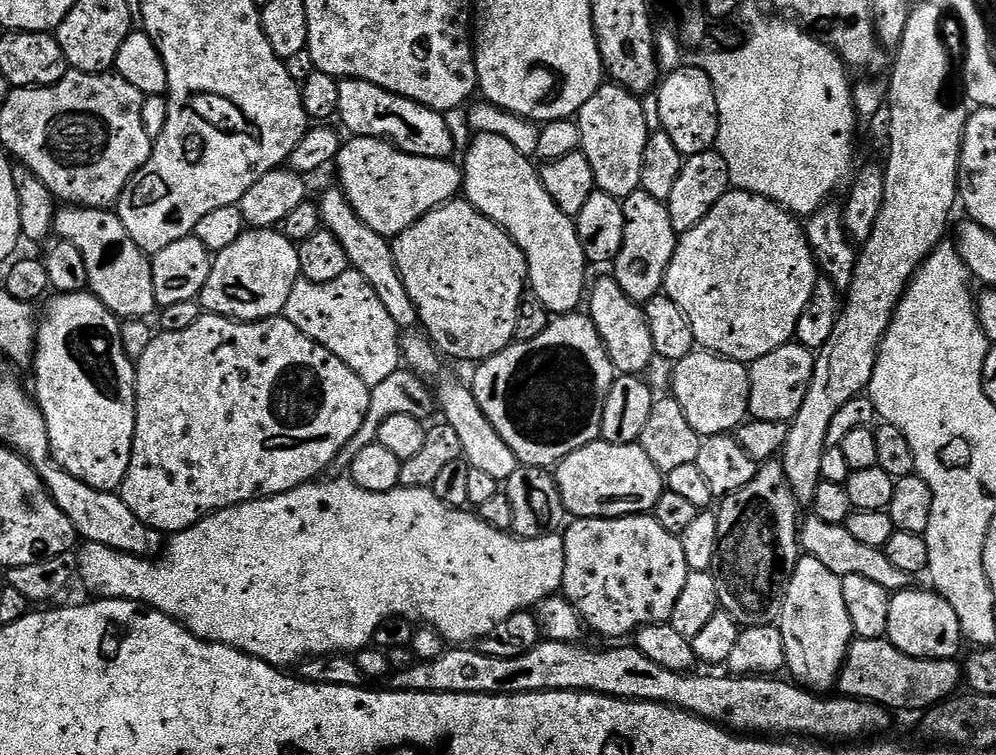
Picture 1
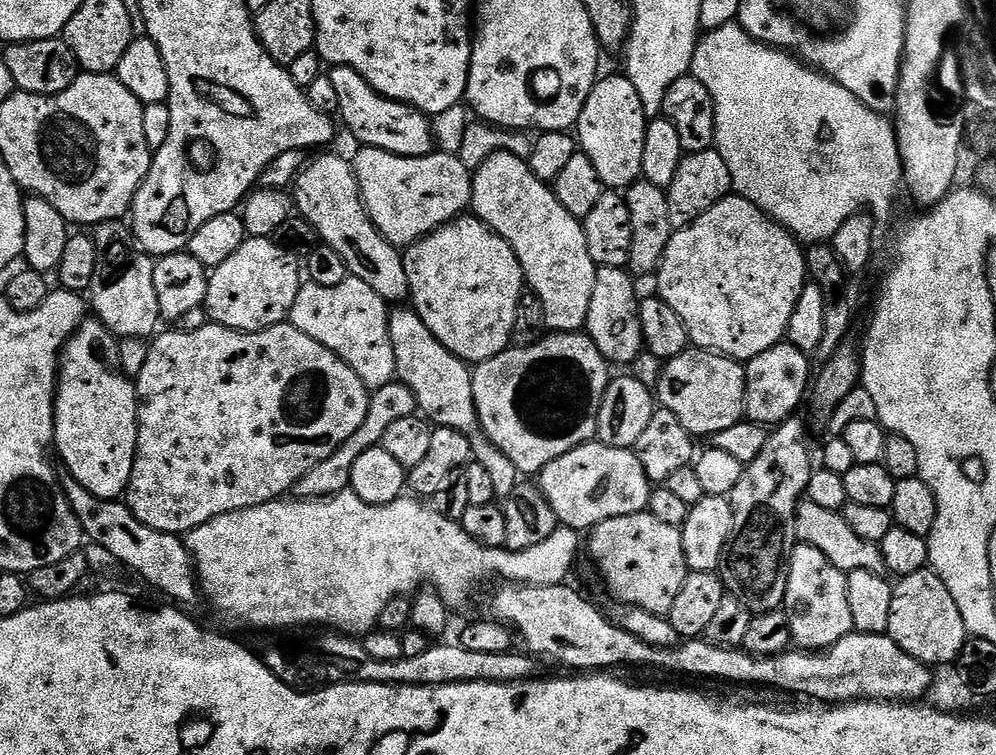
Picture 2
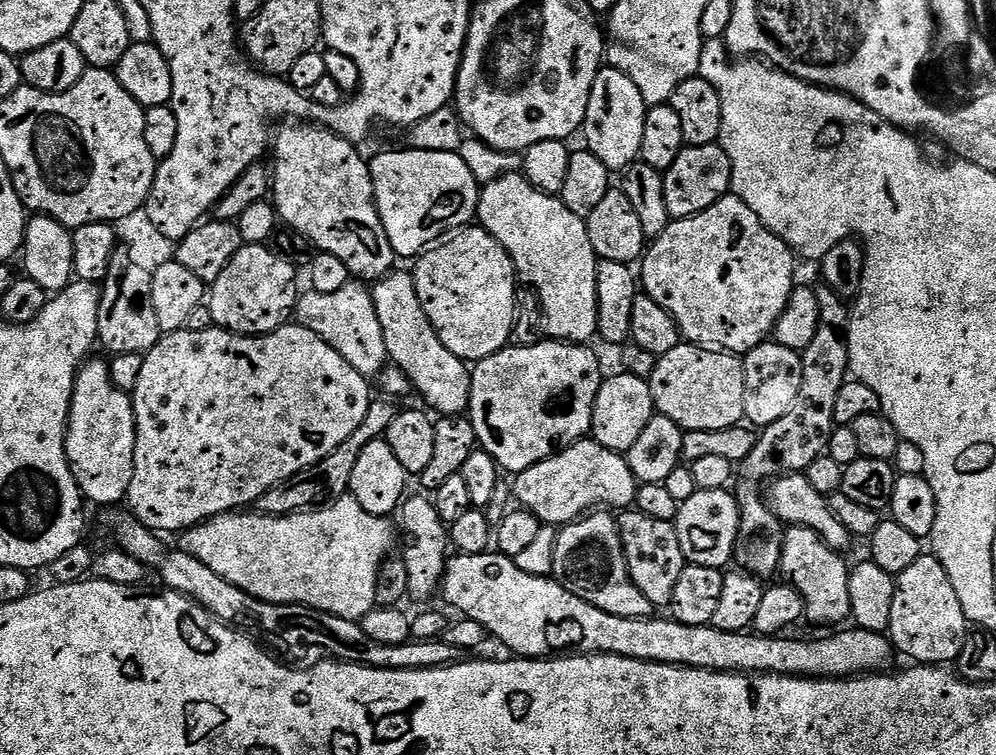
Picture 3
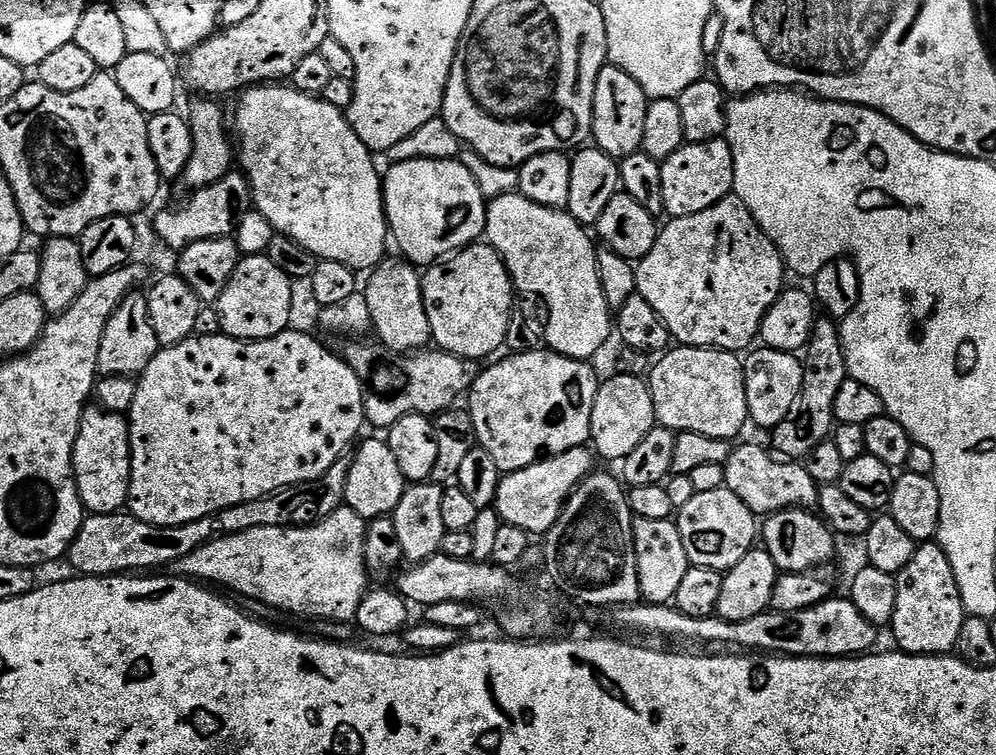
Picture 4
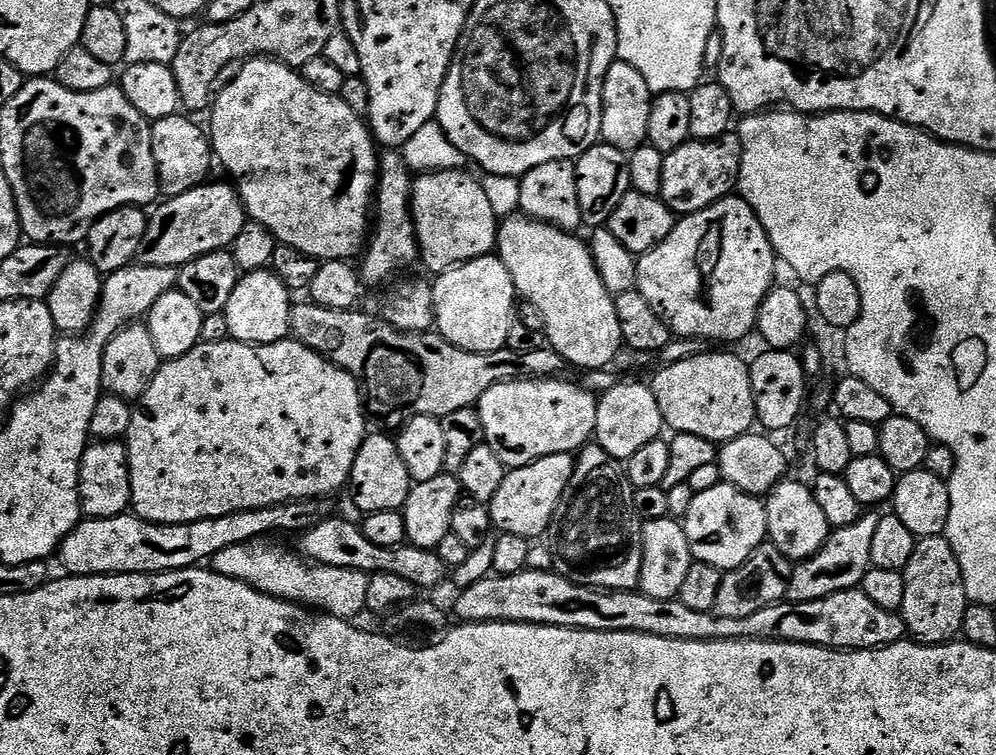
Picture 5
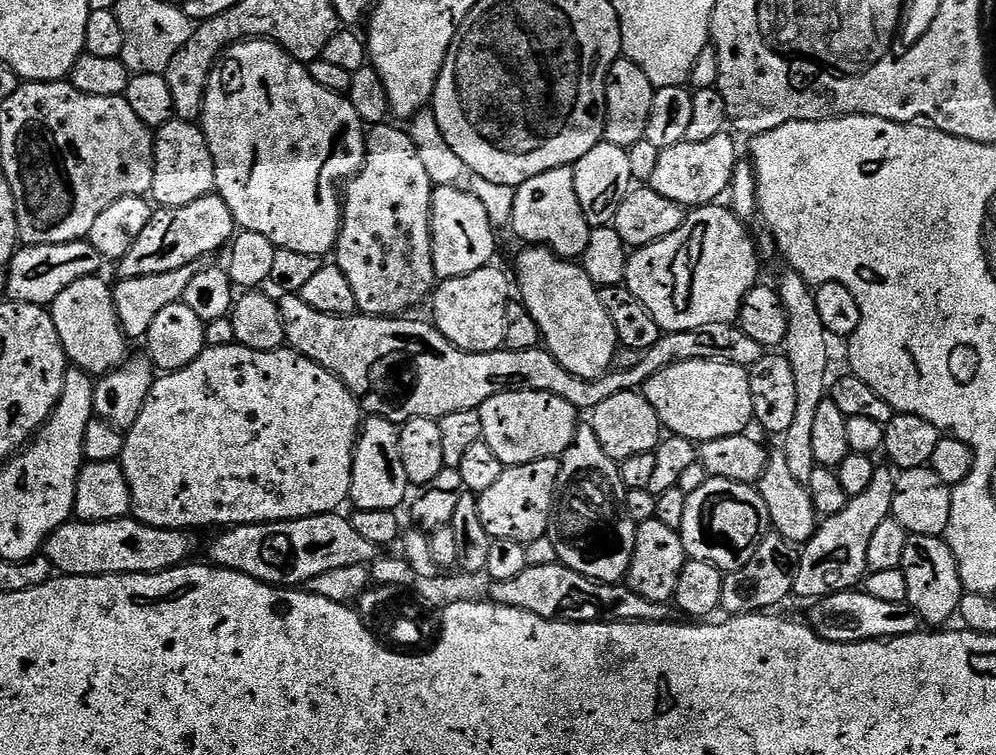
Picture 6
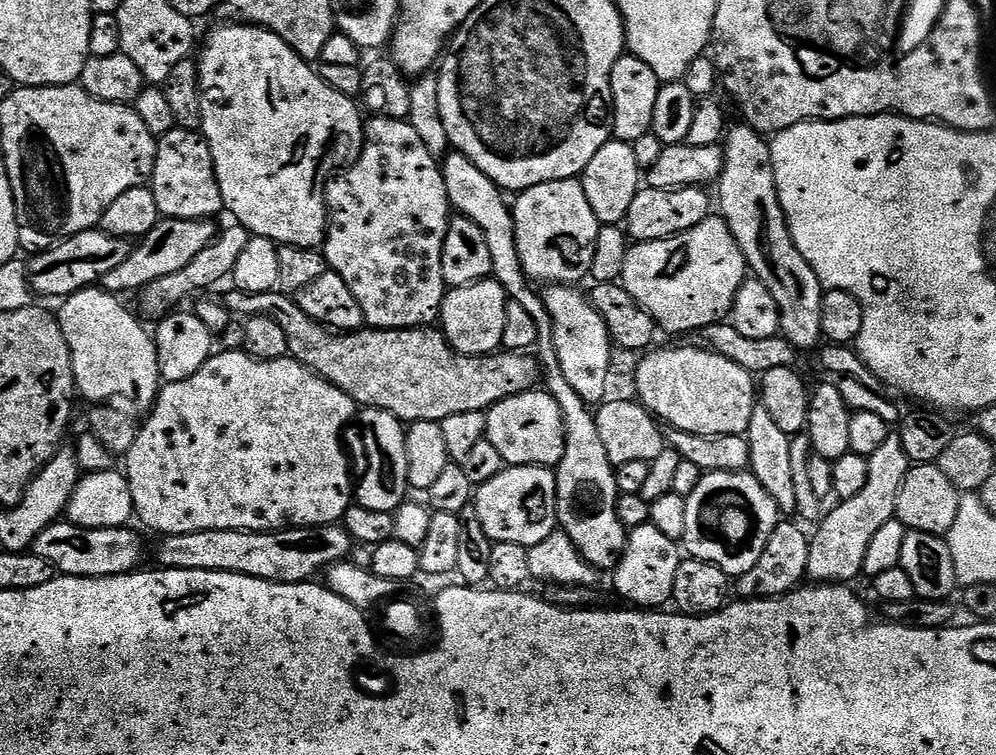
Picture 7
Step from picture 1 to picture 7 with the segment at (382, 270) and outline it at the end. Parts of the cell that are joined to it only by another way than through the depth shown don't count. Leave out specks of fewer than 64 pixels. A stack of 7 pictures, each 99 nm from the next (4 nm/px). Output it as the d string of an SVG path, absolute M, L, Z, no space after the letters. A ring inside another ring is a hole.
M224 24L216 27L220 28L214 29L209 34L204 49L201 50L200 56L198 55L198 75L200 77L202 118L204 119L202 135L204 141L210 146L210 154L218 178L218 190L222 194L222 202L227 215L232 215L236 219L233 221L239 227L245 228L249 234L270 238L277 246L289 244L299 248L319 249L323 245L324 237L328 234L326 185L333 174L355 164L364 148L365 121L360 120L361 109L353 97L338 94L338 90L334 90L334 86L327 84L309 61L302 59L294 50L290 50L290 46L286 46L286 42L282 42L282 38L278 38L278 34L270 34L264 28L252 28L248 24Z

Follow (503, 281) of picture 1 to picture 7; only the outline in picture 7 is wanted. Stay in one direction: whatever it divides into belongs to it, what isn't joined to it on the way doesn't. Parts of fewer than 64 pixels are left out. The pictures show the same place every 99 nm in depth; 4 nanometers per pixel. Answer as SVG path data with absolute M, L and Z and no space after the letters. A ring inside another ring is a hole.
M476 280L461 288L448 288L440 307L439 327L452 349L462 356L490 356L502 345L509 297L497 280Z

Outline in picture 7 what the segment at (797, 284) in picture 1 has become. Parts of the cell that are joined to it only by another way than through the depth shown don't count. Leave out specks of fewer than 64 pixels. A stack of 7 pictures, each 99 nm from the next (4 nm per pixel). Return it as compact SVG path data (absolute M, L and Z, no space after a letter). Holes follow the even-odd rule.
M709 214L698 226L665 240L636 242L627 249L622 277L624 289L668 332L695 333L711 324L721 323L731 313L738 290L750 269L730 226L719 214Z

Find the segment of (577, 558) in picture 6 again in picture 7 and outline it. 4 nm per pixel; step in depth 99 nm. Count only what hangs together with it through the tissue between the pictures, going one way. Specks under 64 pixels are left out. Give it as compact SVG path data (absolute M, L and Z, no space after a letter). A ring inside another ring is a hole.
M455 150L449 151L448 155L443 157L442 171L446 182L449 205L459 215L470 218L470 222L474 222L474 226L478 226L478 230L482 230L482 234L486 234L486 247L490 249L490 262L492 263L491 279L497 280L502 285L509 299L518 302L520 306L529 311L530 318L538 327L539 342L536 348L540 361L540 371L543 376L542 384L552 395L554 402L558 402L560 413L564 416L564 456L554 468L556 473L556 518L559 531L569 536L570 542L577 548L578 554L590 566L599 569L601 573L611 573L618 566L618 562L626 550L629 534L629 529L625 528L618 516L618 502L622 494L618 490L616 469L606 458L606 446L602 446L602 438L598 435L598 422L593 409L581 398L578 390L574 390L574 386L570 386L570 382L566 382L566 374L562 374L562 362L558 362L556 347L553 345L553 319L550 318L549 311L546 310L543 297L530 288L532 284L524 273L522 258L518 258L516 219L512 216L512 208L509 205L504 205L505 193L499 186L486 174L482 174L482 170L478 170L478 166L474 166L474 162L470 162L470 158L466 158L462 153Z

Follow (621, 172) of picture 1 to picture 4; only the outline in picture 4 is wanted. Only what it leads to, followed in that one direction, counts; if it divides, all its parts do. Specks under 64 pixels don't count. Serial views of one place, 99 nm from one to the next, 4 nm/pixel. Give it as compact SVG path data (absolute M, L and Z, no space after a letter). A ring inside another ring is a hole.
M606 66L598 74L598 82L594 90L594 118L592 119L592 135L595 147L610 154L617 162L624 157L641 151L642 129L646 127L646 110L650 101L648 95L626 74L626 70L618 70Z

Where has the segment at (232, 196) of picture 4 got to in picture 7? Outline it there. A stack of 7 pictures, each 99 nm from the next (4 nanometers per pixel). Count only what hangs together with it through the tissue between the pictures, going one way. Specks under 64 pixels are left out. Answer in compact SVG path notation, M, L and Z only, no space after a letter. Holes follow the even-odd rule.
M161 219L160 223L150 230L133 247L130 258L118 266L118 270L110 270L102 281L102 287L108 292L125 294L124 292L139 293L152 280L162 278L166 274L174 274L182 270L182 266L190 266L190 261L202 250L206 250L216 239L218 228L215 228L212 220L170 220Z

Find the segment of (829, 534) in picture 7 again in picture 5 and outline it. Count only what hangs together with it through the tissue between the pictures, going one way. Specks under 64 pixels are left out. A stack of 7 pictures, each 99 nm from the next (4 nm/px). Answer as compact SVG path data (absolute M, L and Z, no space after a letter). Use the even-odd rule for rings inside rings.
M864 514L852 526L835 529L818 552L809 560L799 561L793 567L792 577L788 580L787 599L794 604L814 602L818 598L857 587L872 567L870 541L874 538L874 530L878 530L879 521L879 515Z

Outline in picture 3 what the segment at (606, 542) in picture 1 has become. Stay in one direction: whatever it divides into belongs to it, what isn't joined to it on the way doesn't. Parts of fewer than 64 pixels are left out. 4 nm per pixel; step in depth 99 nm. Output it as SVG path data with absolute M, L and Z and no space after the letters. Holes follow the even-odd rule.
M638 510L625 511L619 517L619 522L630 578L657 609L667 609L674 598L674 586L678 586L678 577L682 575L686 563L675 523L658 522L658 518L650 518Z

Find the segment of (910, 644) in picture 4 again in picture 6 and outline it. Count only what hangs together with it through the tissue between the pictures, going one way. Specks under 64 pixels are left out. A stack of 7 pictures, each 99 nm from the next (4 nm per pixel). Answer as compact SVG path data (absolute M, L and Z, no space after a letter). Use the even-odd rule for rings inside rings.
M909 535L900 567L906 574L907 604L920 615L925 625L947 625L944 623L959 613L960 599L964 597L965 591L958 574L958 562L943 536Z

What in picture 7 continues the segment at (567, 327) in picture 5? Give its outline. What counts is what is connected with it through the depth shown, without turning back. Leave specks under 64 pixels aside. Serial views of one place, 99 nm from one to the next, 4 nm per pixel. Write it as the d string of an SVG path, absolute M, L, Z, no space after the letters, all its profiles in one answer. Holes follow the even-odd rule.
M553 284L543 289L542 297L553 319L553 345L556 347L558 362L562 362L562 374L566 374L566 382L578 390L589 406L596 406L606 396L604 391L610 381L610 354L614 345L606 322L602 322L596 307L580 290L576 286Z

